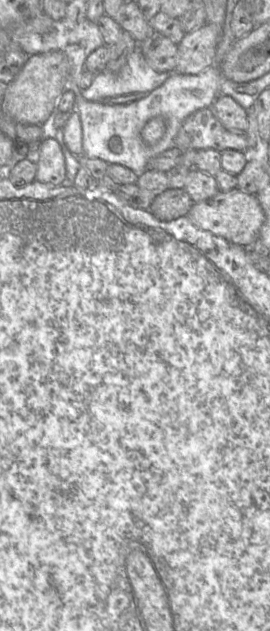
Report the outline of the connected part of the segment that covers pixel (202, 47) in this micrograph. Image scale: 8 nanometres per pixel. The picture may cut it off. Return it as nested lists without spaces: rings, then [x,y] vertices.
[[[206,23],[190,33],[177,45],[177,61],[174,72],[197,75],[215,64],[220,27]]]

